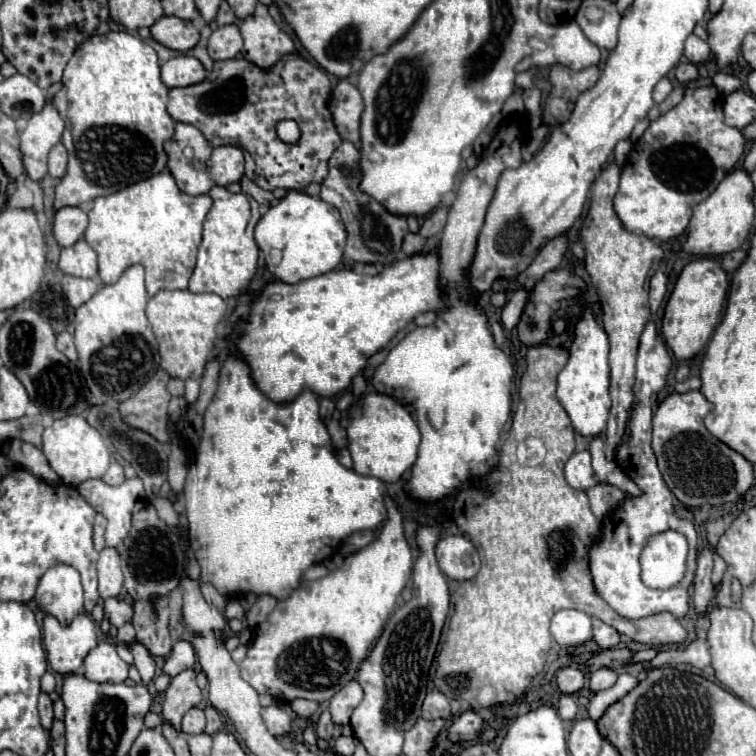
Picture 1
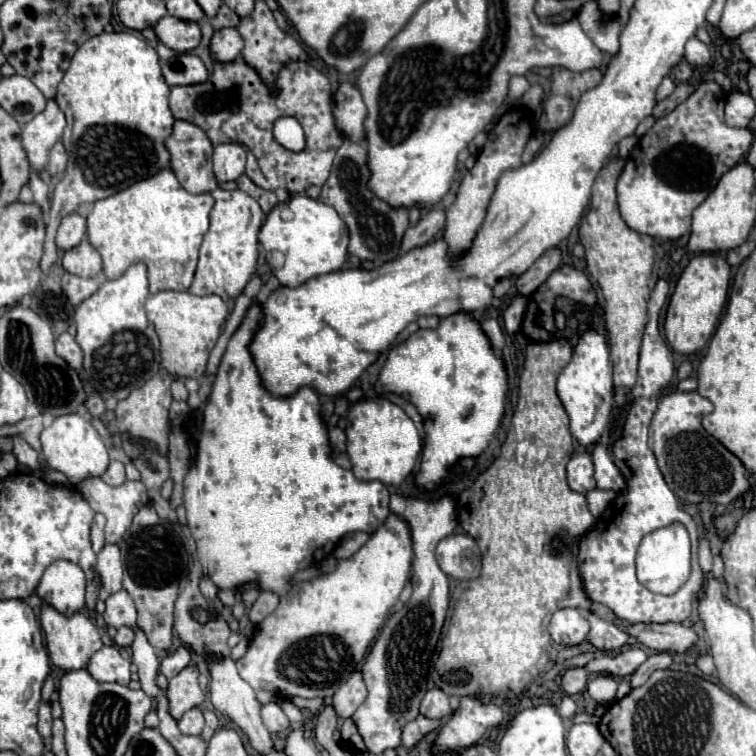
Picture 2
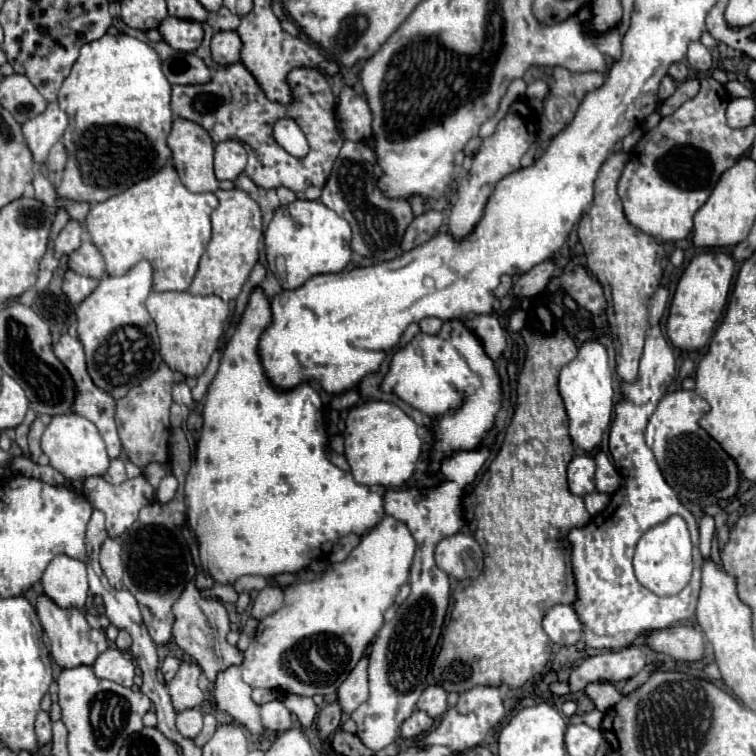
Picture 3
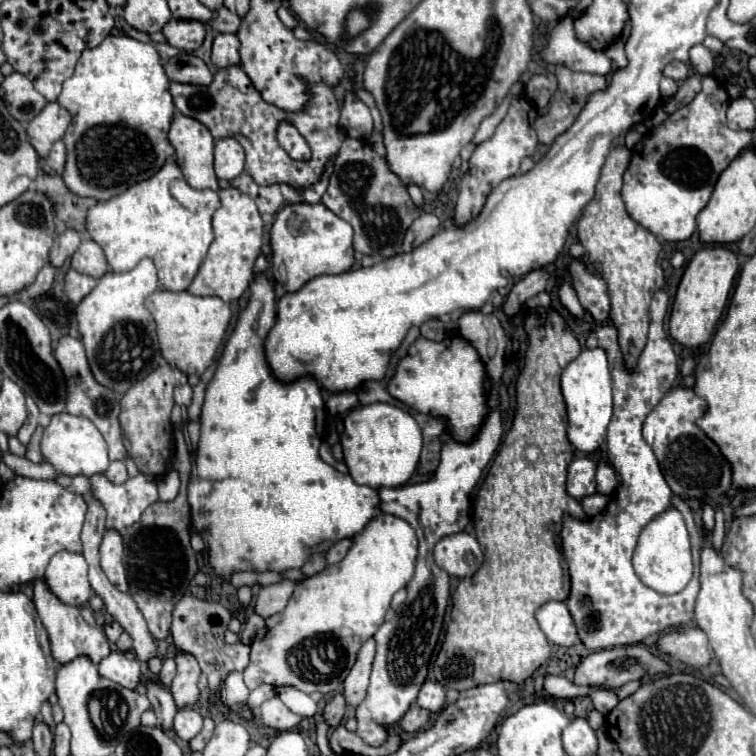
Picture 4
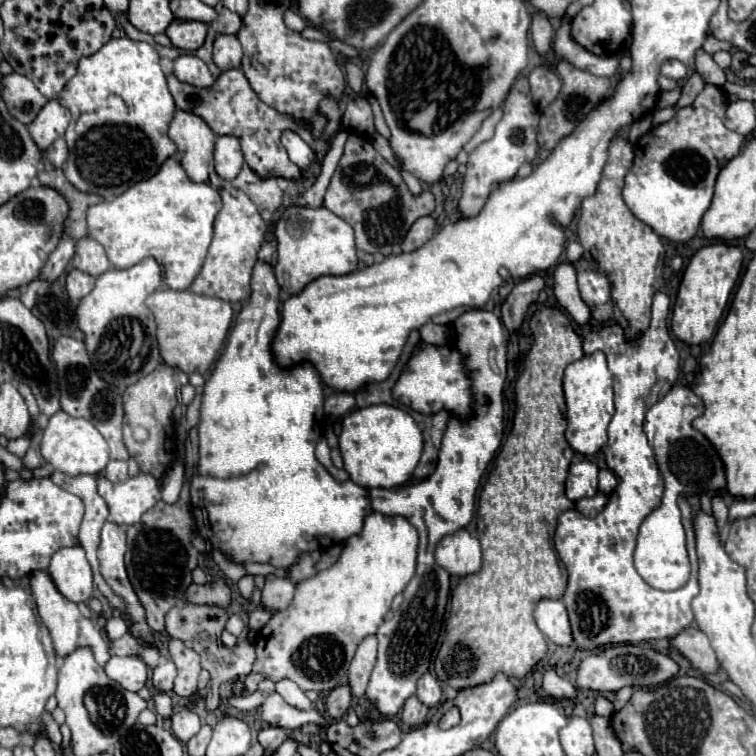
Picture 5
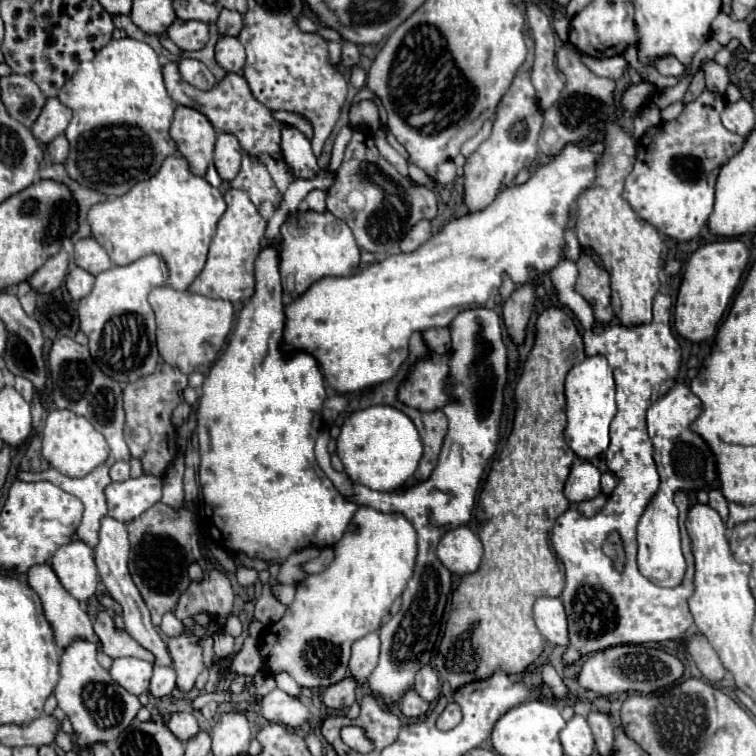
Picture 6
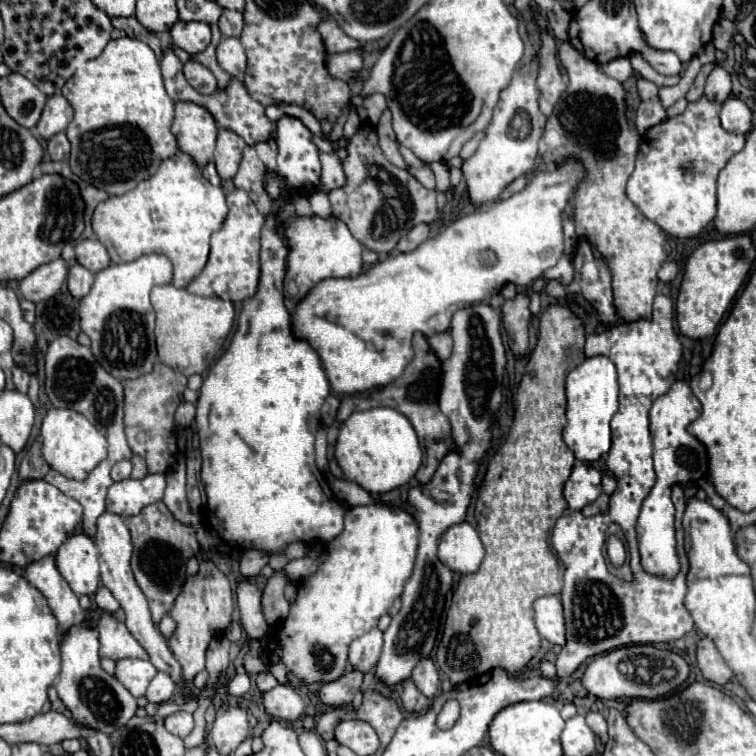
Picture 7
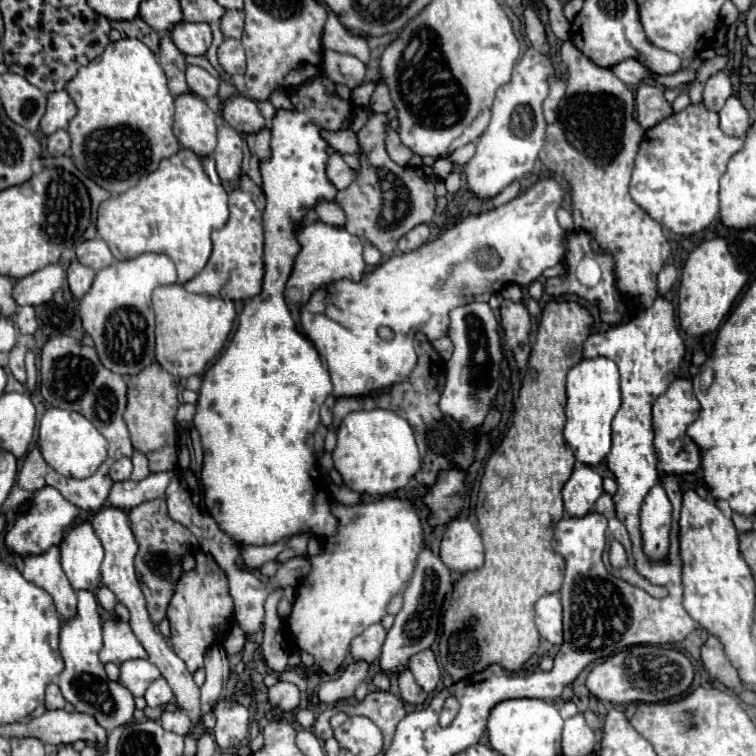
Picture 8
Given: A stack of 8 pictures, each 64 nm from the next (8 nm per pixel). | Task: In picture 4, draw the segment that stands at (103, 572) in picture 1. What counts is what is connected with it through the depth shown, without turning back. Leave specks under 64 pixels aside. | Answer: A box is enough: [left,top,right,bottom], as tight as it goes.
[100,530,128,592]

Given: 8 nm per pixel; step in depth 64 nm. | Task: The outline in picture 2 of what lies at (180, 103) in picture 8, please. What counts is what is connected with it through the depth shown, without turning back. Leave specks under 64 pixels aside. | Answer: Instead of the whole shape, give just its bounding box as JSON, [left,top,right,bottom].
[166,120,218,194]

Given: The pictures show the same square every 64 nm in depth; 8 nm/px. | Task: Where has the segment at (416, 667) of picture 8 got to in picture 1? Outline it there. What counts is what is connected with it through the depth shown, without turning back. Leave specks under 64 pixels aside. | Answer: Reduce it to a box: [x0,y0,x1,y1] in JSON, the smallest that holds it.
[422,690,450,720]

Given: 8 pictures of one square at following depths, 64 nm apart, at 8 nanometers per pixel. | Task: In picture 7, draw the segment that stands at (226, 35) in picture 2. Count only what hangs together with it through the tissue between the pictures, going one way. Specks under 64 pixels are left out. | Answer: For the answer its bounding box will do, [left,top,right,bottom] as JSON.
[216,38,246,76]

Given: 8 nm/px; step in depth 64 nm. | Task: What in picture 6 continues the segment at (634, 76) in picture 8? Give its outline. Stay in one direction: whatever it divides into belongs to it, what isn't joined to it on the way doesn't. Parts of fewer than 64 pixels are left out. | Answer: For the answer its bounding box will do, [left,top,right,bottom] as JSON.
[580,54,626,80]

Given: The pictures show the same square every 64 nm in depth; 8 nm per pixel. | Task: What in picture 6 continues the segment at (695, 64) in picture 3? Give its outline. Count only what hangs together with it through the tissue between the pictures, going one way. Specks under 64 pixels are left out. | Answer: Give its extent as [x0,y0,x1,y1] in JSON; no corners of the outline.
[700,60,730,94]

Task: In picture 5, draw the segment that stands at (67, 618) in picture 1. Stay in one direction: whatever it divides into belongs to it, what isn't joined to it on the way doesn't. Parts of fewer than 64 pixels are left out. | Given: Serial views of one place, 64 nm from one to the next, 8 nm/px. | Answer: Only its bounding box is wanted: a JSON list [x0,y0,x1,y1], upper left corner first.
[48,548,94,602]

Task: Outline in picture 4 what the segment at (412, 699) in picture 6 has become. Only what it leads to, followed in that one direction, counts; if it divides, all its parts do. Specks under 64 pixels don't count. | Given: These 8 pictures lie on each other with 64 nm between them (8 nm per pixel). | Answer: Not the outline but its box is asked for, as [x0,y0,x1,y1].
[400,708,430,734]

